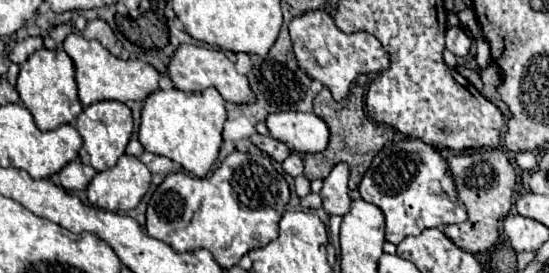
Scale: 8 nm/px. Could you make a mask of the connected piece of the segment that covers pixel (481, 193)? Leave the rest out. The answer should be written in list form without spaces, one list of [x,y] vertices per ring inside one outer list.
[[[478,150],[472,154],[448,156],[446,164],[454,178],[458,198],[466,206],[468,218],[462,224],[446,224],[444,234],[466,252],[484,252],[498,240],[498,222],[512,208],[512,188],[516,184],[516,172],[502,150]]]

